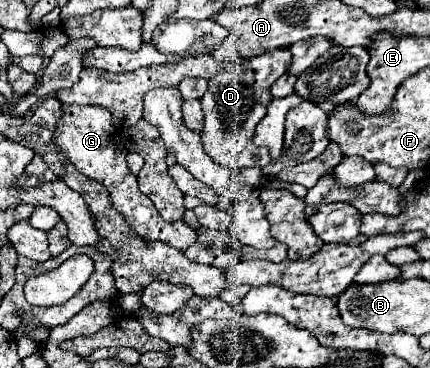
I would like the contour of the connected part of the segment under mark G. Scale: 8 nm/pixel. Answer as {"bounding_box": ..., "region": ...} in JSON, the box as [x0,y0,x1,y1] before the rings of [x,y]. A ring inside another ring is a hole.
{"bounding_box":[53,105,197,251],"region":[[[63,105],[63,115],[57,123],[57,133],[53,135],[57,147],[65,153],[65,157],[85,175],[99,181],[107,187],[113,207],[123,213],[131,229],[147,241],[163,241],[181,251],[191,247],[197,241],[197,231],[191,229],[185,221],[169,223],[159,217],[153,201],[143,195],[137,187],[137,177],[129,171],[127,165],[127,147],[121,141],[117,129],[111,125],[111,113],[105,107],[97,105]]]}

